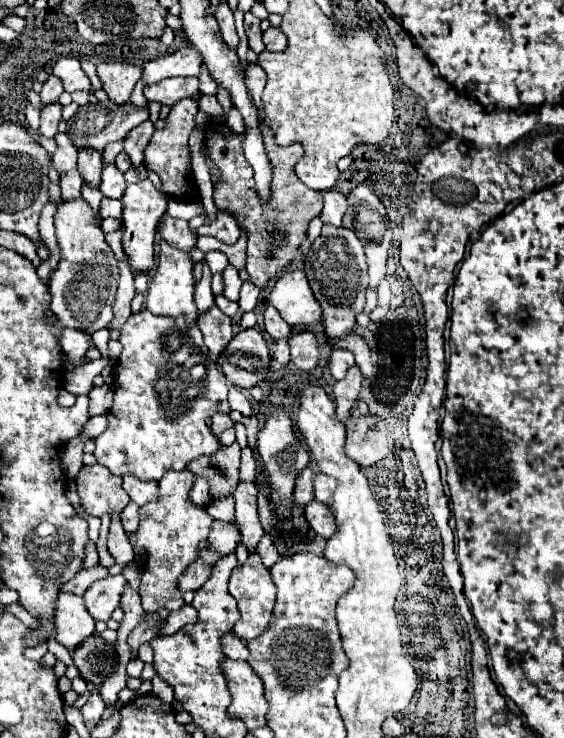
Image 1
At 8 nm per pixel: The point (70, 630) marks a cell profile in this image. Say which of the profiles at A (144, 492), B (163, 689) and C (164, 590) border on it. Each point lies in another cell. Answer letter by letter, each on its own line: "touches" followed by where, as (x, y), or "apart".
A: apart
B: apart
C: apart

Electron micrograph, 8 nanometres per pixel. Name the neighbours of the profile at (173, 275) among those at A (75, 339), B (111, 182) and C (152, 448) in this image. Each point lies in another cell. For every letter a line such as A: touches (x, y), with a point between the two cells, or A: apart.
A: apart
B: apart
C: touches (168, 316)

